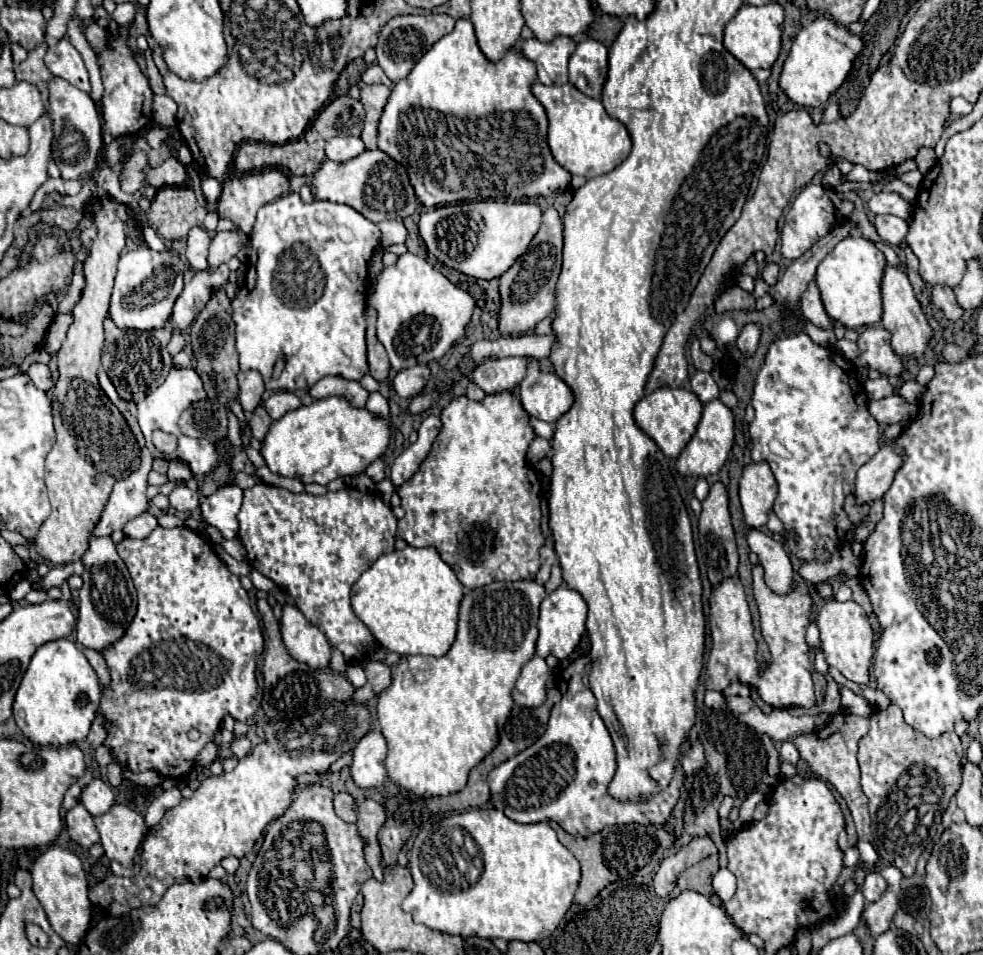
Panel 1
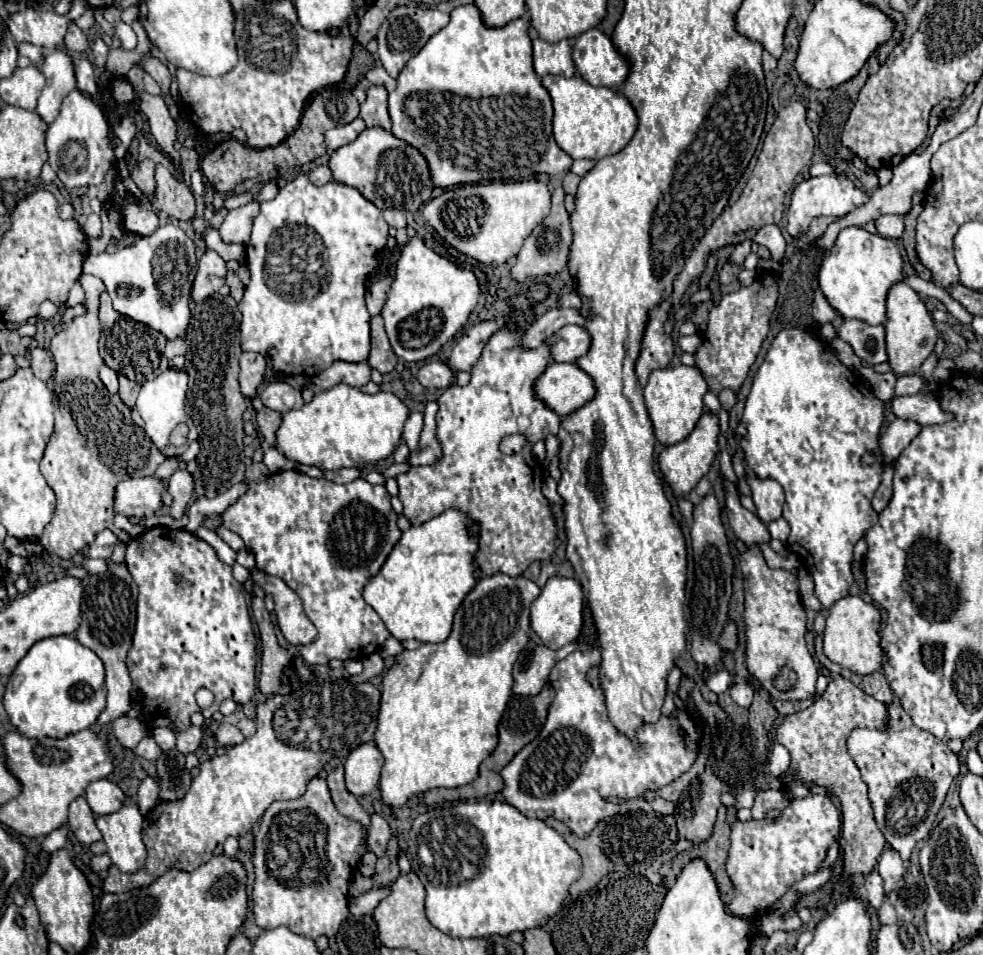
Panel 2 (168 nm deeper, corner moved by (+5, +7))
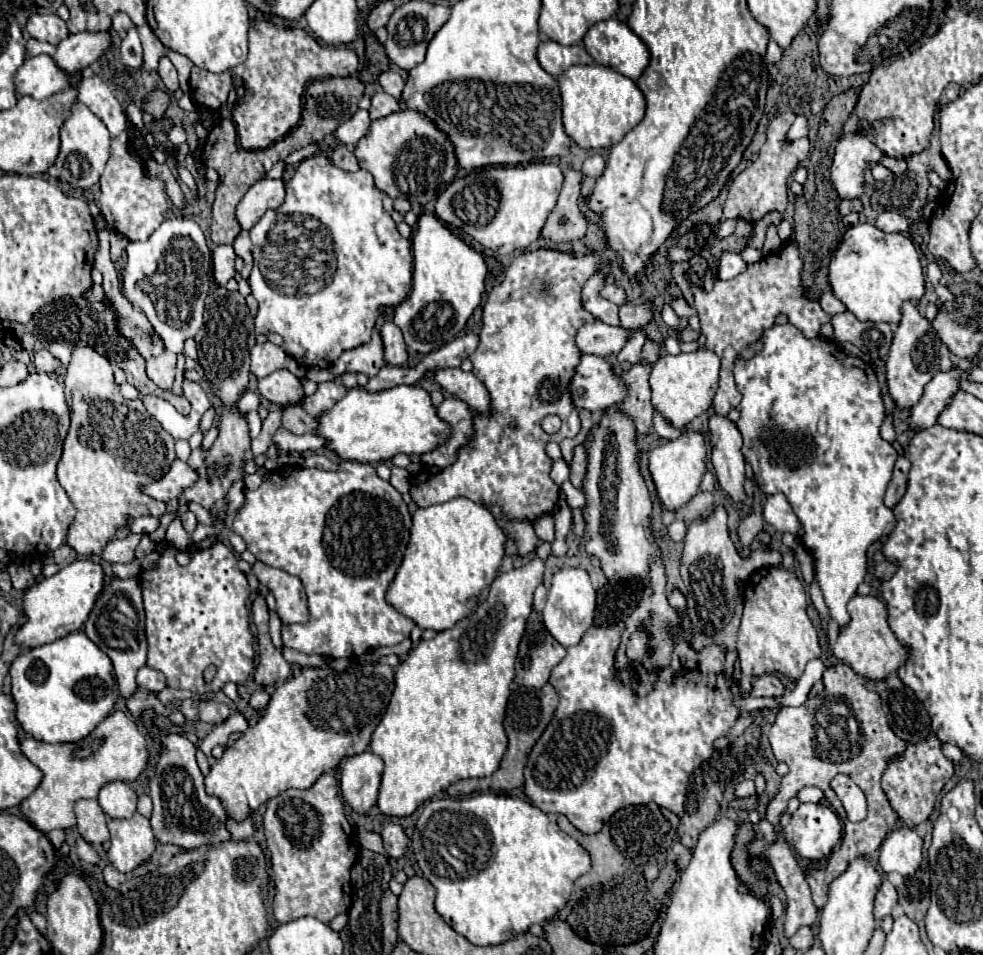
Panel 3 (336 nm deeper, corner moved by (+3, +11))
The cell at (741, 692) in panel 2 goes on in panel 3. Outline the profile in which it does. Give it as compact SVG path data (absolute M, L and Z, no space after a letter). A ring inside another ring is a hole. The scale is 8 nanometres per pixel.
M762 675L752 687L752 697L780 697L784 691L786 685L778 675Z

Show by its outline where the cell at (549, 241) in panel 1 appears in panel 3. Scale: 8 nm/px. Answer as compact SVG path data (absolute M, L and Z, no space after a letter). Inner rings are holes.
M566 169L564 177L566 179L562 185L558 203L542 229L542 237L552 239L554 243L576 241L576 239L584 237L586 227L588 227L588 219L582 215L582 211L578 207L580 185L582 185L584 173L576 171L576 169Z

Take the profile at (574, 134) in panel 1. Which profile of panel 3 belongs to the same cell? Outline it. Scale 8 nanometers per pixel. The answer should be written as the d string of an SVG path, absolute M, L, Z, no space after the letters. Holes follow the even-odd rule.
M576 65L558 77L566 135L584 149L608 149L644 117L646 99L636 81L604 65Z

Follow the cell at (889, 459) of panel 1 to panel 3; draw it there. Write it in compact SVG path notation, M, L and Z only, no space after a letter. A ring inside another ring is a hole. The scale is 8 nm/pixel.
M952 367L950 371L938 371L934 379L926 385L922 401L912 409L910 419L918 429L926 429L938 423L940 413L948 407L952 395L960 391L960 381L966 377L966 371Z

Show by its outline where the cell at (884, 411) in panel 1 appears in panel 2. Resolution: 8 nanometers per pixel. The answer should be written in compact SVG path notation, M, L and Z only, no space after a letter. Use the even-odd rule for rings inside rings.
M926 393L892 397L890 411L900 419L910 419L920 425L934 425L934 423L948 421L948 413L944 413L938 401Z

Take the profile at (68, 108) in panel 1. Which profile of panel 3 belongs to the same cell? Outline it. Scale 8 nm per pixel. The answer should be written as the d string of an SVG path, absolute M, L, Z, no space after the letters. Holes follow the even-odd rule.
M76 101L70 119L66 119L66 123L60 129L60 155L56 159L60 181L70 183L72 187L88 189L98 183L108 157L110 157L110 135L106 125L102 125L102 121L98 121L98 117L94 117L94 113L86 109L86 105Z

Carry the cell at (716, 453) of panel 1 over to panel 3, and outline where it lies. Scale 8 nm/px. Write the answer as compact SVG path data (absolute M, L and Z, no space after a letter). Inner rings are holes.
M686 429L682 437L674 439L674 441L668 441L666 445L660 445L660 447L650 451L648 469L650 469L652 481L656 485L656 495L658 495L660 505L668 511L678 511L680 507L684 507L698 493L700 479L706 471L706 443L704 443L704 437L694 429Z

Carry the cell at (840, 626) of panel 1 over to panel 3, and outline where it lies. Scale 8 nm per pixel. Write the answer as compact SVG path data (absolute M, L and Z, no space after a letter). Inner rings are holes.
M856 595L848 603L848 613L852 619L844 629L840 629L838 641L832 645L834 655L866 679L880 681L880 679L886 679L890 673L898 671L908 659L908 647L902 645L892 633L888 625L886 603L882 603L874 595L864 595L864 597Z

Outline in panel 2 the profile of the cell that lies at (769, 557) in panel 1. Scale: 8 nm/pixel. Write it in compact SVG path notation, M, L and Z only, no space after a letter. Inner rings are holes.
M724 481L724 487L728 489L726 495L726 511L728 511L728 519L730 519L730 527L736 533L738 539L742 539L748 547L752 545L764 545L770 543L770 533L766 529L766 525L748 509L744 509L736 497L736 489L732 483Z

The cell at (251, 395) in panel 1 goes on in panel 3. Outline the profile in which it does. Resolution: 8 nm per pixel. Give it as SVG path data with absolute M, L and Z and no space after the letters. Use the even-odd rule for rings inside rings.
M266 341L266 343L256 343L250 351L250 359L252 359L252 367L250 371L256 375L256 377L266 377L270 375L272 371L276 369L282 369L282 367L288 367L292 369L296 375L302 373L300 365L296 365L296 361L292 361L278 345Z

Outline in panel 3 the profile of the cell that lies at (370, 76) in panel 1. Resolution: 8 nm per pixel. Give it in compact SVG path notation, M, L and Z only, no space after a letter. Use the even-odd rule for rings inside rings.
M384 71L382 75L380 75L380 85L382 85L382 89L386 91L386 93L390 93L392 97L396 97L396 99L400 99L402 101L402 89L404 89L404 79L396 73L396 71Z

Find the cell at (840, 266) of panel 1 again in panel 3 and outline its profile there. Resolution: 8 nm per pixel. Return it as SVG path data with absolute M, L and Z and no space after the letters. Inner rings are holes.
M858 223L844 233L844 239L830 259L830 287L834 295L860 321L892 323L902 319L902 303L920 301L926 293L924 273L914 241L902 233L884 233L872 223Z

